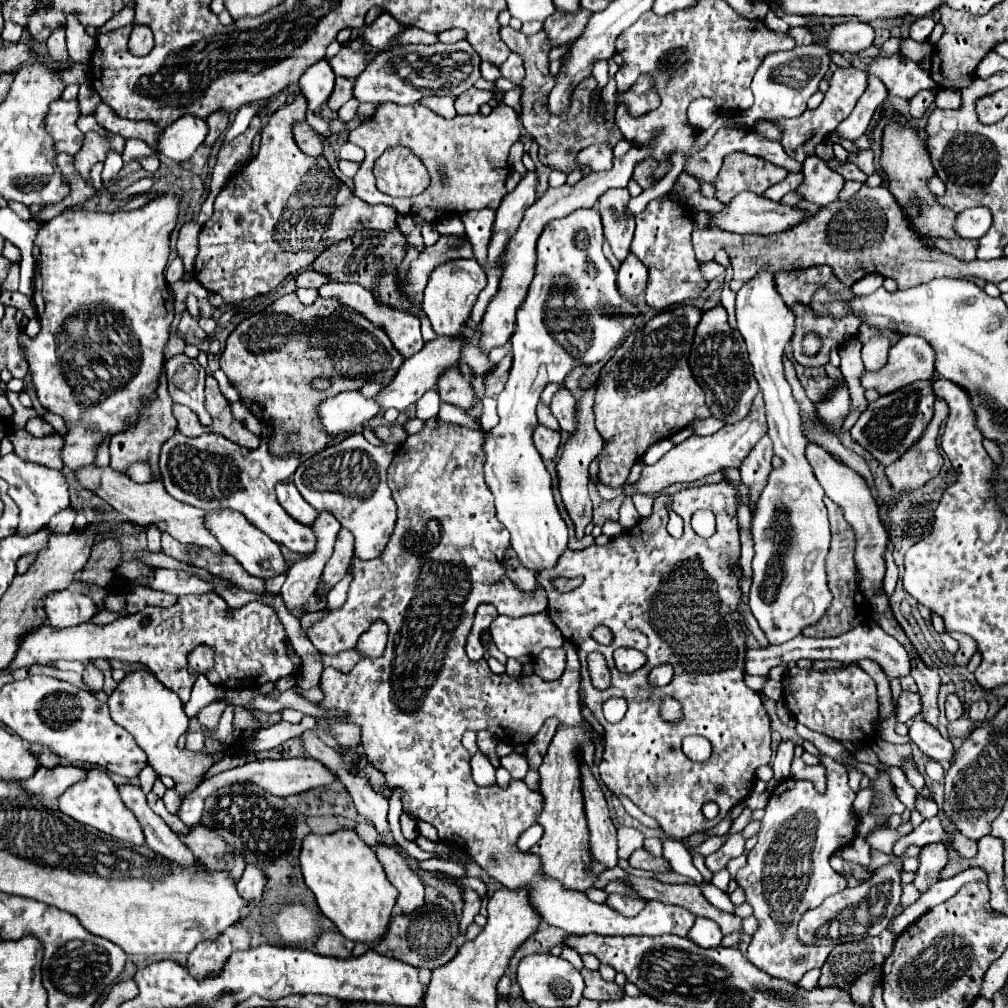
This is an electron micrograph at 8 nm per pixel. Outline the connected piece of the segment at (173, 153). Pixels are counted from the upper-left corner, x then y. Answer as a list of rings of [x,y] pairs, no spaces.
[[[183,115],[165,129],[159,139],[159,153],[173,161],[187,161],[209,133],[207,121],[195,115]]]

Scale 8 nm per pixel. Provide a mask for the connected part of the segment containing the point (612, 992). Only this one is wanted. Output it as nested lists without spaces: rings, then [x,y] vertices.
[[[581,969],[583,977],[585,977],[585,997],[591,1001],[615,1001],[619,997],[625,997],[623,987],[619,987],[615,981],[605,981],[599,971],[591,971],[591,969]]]

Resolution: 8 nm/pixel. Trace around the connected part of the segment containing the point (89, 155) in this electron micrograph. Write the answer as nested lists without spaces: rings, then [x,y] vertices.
[[[87,133],[85,135],[83,147],[75,155],[75,169],[81,173],[81,177],[85,177],[85,181],[89,181],[89,169],[95,163],[105,161],[109,149],[115,149],[117,153],[121,153],[125,149],[125,139],[119,137],[119,135],[111,135],[111,133],[109,133],[109,139],[101,137],[97,133]]]

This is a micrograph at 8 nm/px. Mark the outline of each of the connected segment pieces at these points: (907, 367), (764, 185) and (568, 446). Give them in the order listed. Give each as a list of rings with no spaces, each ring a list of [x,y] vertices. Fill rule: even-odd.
[[[905,335],[889,351],[889,361],[883,369],[861,373],[863,389],[877,389],[881,395],[893,393],[919,379],[931,379],[935,369],[935,351],[923,337]]]
[[[731,153],[725,157],[723,167],[713,181],[715,197],[721,203],[731,201],[735,193],[751,191],[755,195],[765,193],[771,185],[783,181],[787,177],[787,169],[775,167],[769,161],[747,153]]]
[[[591,385],[583,399],[577,401],[575,405],[575,419],[577,419],[577,429],[573,433],[569,433],[569,439],[563,447],[563,453],[561,457],[557,459],[557,477],[559,477],[559,493],[561,493],[561,499],[563,499],[563,505],[575,525],[575,535],[577,539],[583,539],[583,531],[585,527],[591,523],[591,499],[589,499],[589,491],[587,491],[587,485],[589,485],[589,465],[591,461],[599,455],[599,451],[603,449],[603,439],[599,437],[595,425],[593,425],[593,397],[595,397],[595,385]]]

